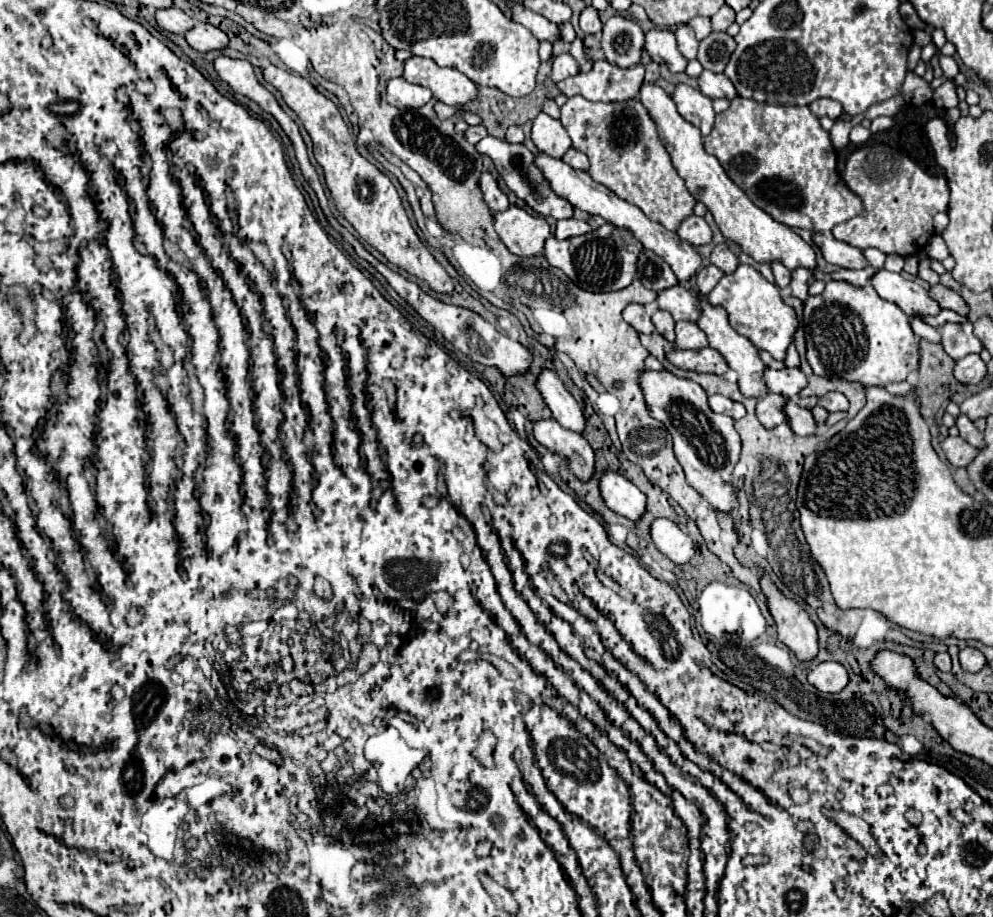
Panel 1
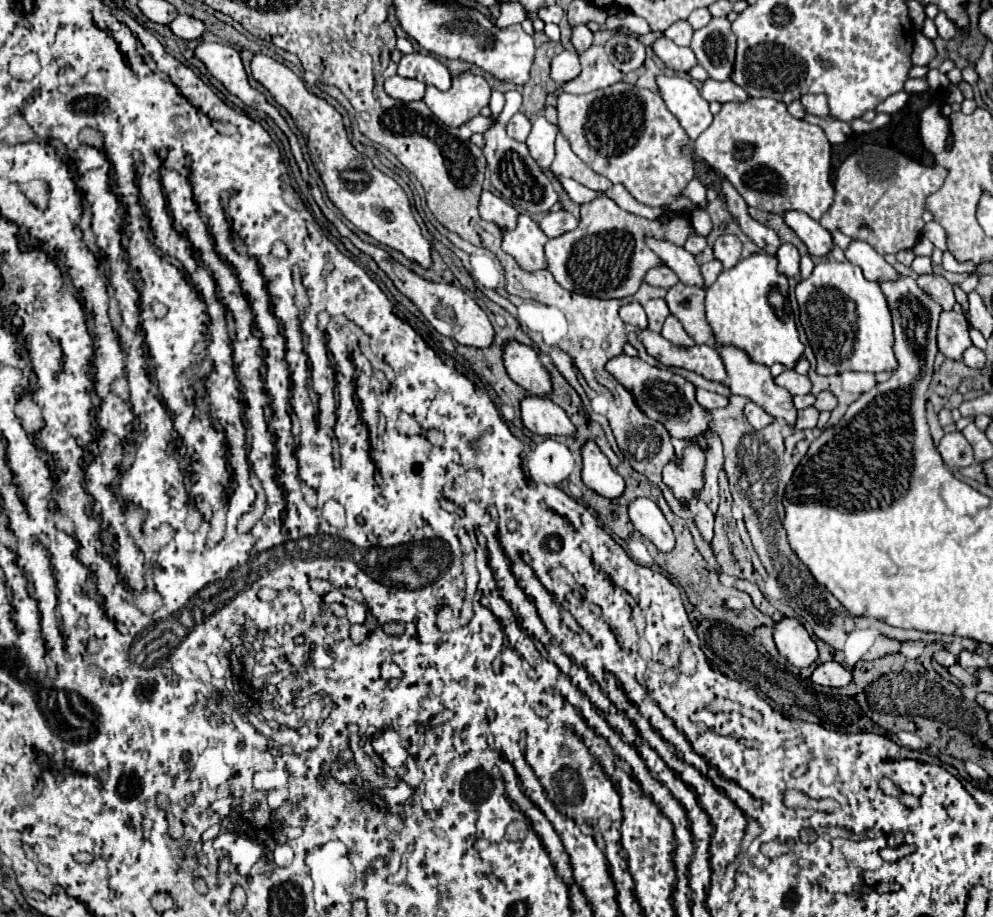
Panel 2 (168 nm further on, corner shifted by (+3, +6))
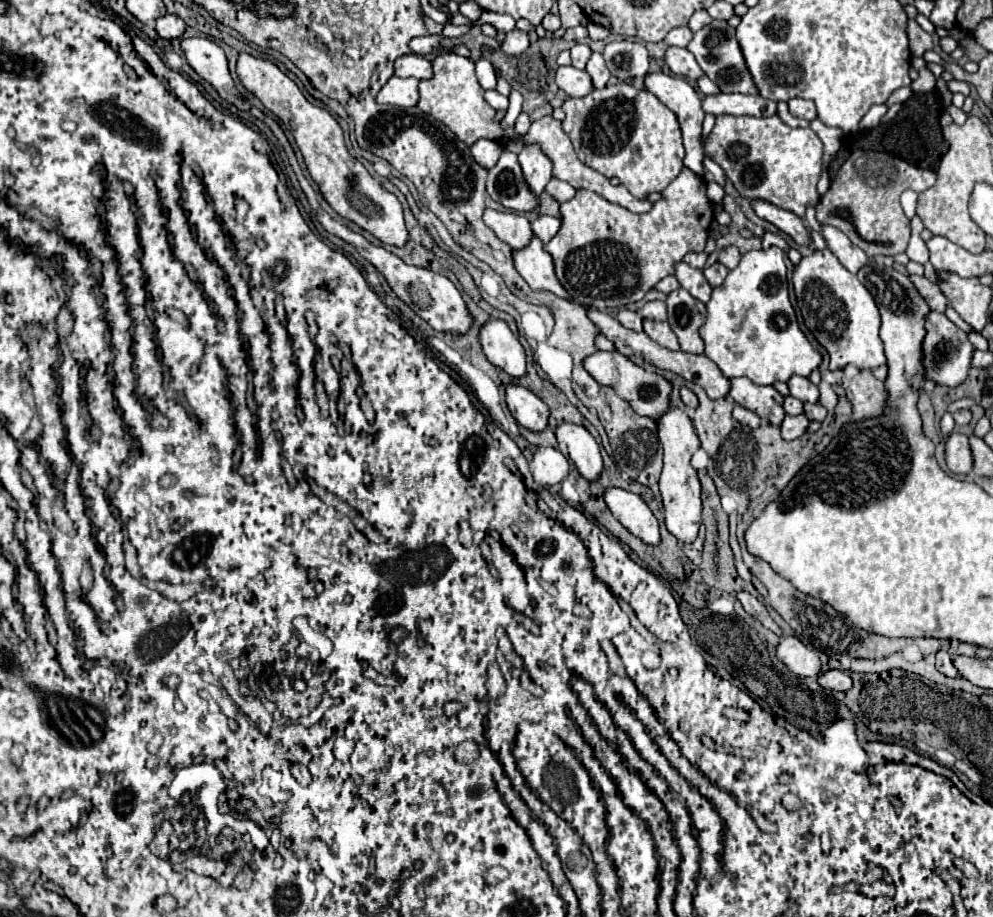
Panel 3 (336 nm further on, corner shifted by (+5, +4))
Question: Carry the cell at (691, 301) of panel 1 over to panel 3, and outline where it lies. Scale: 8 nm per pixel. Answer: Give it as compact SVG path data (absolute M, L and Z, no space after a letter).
M678 288L668 294L668 324L678 336L680 350L690 354L702 354L702 338L698 334L700 326L706 320L706 306L692 298L684 288Z

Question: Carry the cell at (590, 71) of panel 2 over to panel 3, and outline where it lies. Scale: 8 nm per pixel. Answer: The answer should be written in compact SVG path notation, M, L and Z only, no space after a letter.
M592 52L590 60L588 60L588 66L586 66L586 72L590 74L594 88L604 88L606 82L608 82L608 78L610 78L610 72L608 72L608 68L606 68L604 58L602 58L600 52Z

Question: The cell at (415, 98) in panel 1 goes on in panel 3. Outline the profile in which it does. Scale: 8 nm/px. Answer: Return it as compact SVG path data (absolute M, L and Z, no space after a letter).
M392 76L376 96L378 104L392 106L416 106L418 104L418 80Z

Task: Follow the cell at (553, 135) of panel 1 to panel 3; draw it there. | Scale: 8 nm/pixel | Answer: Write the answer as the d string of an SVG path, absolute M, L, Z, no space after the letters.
M532 144L532 146L522 148L522 152L518 154L518 162L526 178L526 184L530 186L530 190L534 190L534 194L540 196L552 178L550 158L536 144Z

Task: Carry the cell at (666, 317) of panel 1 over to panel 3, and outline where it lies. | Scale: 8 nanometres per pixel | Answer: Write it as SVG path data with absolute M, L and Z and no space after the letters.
M648 302L640 308L640 316L646 320L666 320L666 302Z

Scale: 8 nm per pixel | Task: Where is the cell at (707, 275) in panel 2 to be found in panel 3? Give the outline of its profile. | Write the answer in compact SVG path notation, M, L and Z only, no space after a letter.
M716 262L716 264L712 264L712 266L706 266L706 268L704 268L704 276L706 276L706 280L708 280L708 284L710 284L712 288L720 286L720 284L724 282L726 274L728 274L728 268L726 268L726 266L722 266L720 262Z

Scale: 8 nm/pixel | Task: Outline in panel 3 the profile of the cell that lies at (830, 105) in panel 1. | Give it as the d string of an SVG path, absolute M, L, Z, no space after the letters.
M790 98L788 100L788 108L790 108L790 114L796 116L796 118L806 118L806 120L814 120L816 118L816 106L810 100Z

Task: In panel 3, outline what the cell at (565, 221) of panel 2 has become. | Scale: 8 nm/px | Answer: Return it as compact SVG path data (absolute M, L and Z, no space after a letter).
M538 216L532 222L532 232L536 238L540 238L544 244L548 244L556 232L560 228L560 218L552 218L552 216Z

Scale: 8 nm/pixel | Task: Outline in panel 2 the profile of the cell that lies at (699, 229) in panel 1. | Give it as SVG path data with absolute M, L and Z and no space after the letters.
M692 232L692 234L688 236L684 248L686 248L688 252L692 252L692 254L700 254L700 252L706 248L706 238L704 238L702 234L698 234L698 232Z

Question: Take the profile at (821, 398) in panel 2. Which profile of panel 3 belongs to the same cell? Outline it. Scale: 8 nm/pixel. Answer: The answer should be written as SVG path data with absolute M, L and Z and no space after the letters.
M804 404L804 416L808 418L808 420L818 420L818 422L822 422L824 418L826 418L826 408L822 406L822 404Z

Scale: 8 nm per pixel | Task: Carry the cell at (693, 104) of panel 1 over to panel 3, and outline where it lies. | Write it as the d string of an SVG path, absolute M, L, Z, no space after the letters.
M654 72L654 74L646 74L646 90L652 92L654 96L658 96L676 116L678 122L682 126L682 136L684 136L684 166L688 166L692 172L696 172L698 176L702 176L702 158L704 158L704 150L700 146L700 134L702 134L702 120L704 120L704 110L702 110L702 100L698 98L696 90L684 80L684 78L674 78L668 76L664 72Z

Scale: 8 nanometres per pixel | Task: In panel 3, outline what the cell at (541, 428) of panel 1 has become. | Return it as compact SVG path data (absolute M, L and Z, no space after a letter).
M508 384L506 386L506 404L510 414L516 418L518 424L522 424L528 430L544 430L548 424L548 408L546 404L526 390L520 384Z

